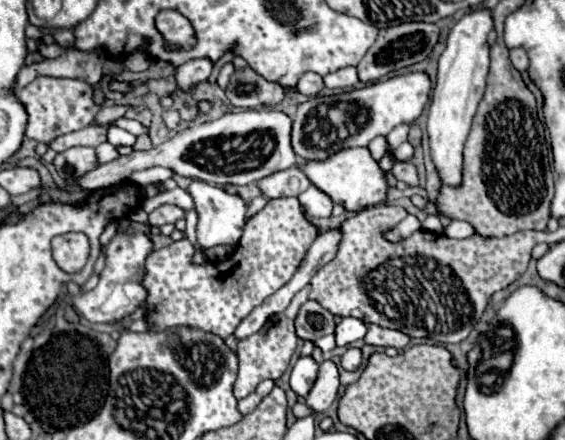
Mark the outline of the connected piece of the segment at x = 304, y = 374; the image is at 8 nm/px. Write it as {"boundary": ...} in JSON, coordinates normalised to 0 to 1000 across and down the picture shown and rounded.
{"boundary":[[[533,807],[515,839],[515,884],[526,898],[540,902],[561,861],[561,843],[565,843],[565,825],[554,811]]]}

